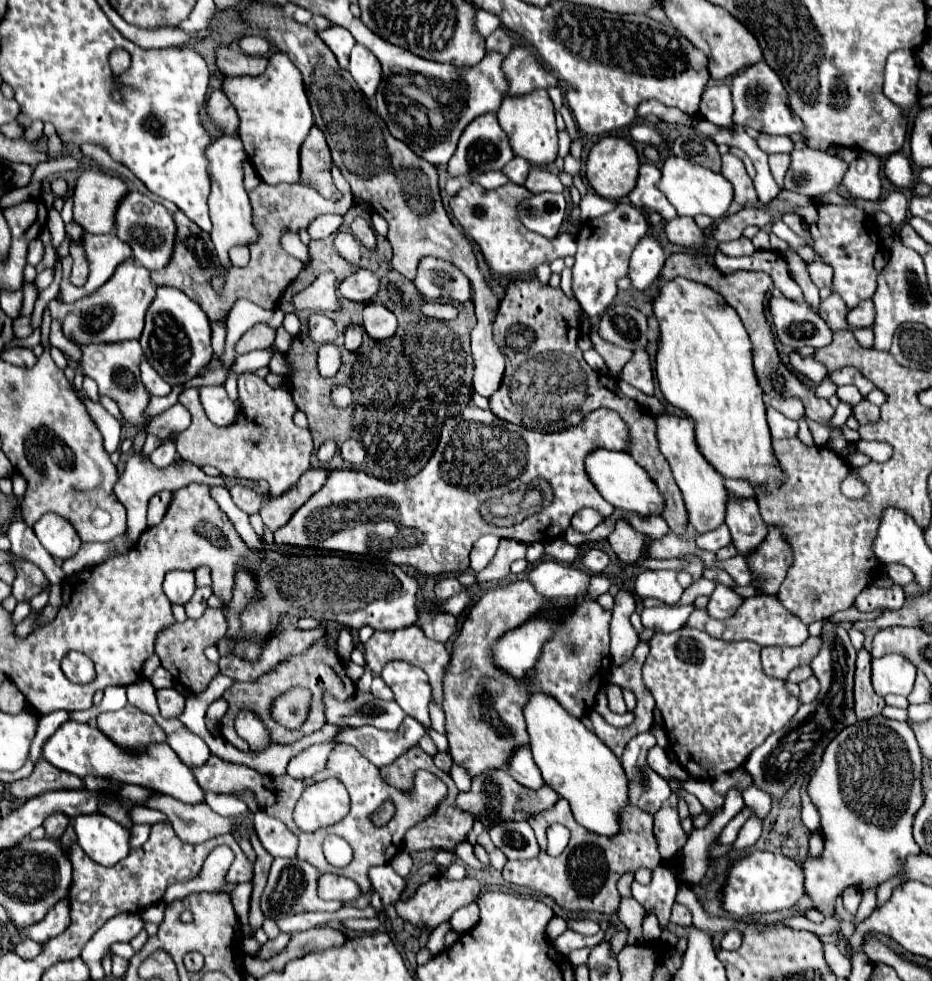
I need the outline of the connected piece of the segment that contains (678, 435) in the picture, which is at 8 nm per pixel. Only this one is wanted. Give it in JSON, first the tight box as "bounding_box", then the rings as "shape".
{"bounding_box":[656,415,728,535],"shape":[[[660,415],[660,417],[656,417],[656,423],[658,423],[656,435],[658,435],[660,451],[666,457],[666,461],[670,463],[672,475],[674,475],[674,479],[676,479],[676,483],[684,495],[690,525],[696,529],[696,535],[718,529],[726,517],[728,495],[724,489],[722,475],[718,475],[714,471],[714,467],[698,451],[698,445],[694,439],[694,423],[680,419],[676,415]]]}

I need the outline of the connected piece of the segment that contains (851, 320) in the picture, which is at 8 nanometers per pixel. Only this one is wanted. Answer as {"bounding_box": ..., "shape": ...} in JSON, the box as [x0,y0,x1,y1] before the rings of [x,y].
{"bounding_box":[848,299,876,329],"shape":[[[866,299],[864,303],[860,303],[860,307],[854,307],[848,313],[848,325],[850,325],[850,329],[856,329],[856,327],[872,327],[874,315],[876,315],[876,311],[872,307],[872,299]]]}

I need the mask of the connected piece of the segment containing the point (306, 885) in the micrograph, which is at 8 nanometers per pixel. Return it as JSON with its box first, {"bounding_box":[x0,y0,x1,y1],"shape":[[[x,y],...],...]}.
{"bounding_box":[260,857,342,919],"shape":[[[294,857],[294,859],[274,859],[268,885],[260,897],[260,909],[266,917],[272,919],[282,919],[286,915],[294,913],[304,913],[304,911],[338,911],[342,907],[340,901],[324,901],[318,897],[316,887],[318,887],[318,869],[314,869],[310,863]]]}

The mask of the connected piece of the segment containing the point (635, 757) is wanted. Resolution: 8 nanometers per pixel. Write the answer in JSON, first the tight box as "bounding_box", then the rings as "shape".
{"bounding_box":[622,731,672,815],"shape":[[[644,731],[626,745],[622,755],[622,767],[630,779],[630,803],[650,815],[654,815],[672,793],[668,783],[646,763],[646,751],[654,745],[656,737],[652,731]]]}

